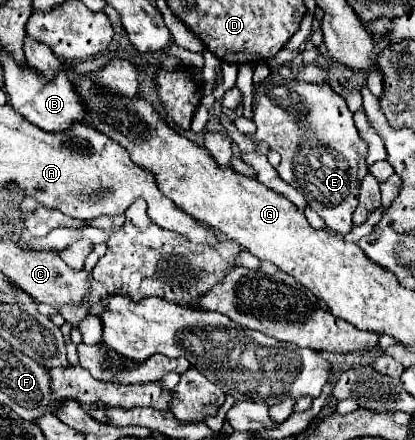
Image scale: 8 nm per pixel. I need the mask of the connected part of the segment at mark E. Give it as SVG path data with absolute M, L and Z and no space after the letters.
M272 72L266 80L262 80L252 90L254 102L254 122L256 122L256 151L267 154L269 149L276 150L282 156L276 172L280 178L292 188L300 190L306 202L324 218L326 226L346 236L352 228L352 214L358 206L358 190L360 182L366 176L366 146L360 140L358 130L352 120L352 112L346 106L346 100L338 96L328 84L304 84L304 82L288 82L278 72Z

